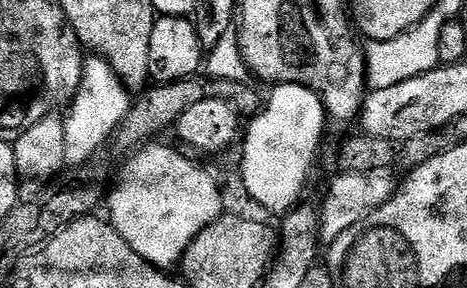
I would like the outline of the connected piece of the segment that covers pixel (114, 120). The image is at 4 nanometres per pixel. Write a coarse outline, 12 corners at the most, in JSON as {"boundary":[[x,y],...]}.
{"boundary":[[100,56],[84,63],[63,121],[76,165],[114,133],[132,93]]}

